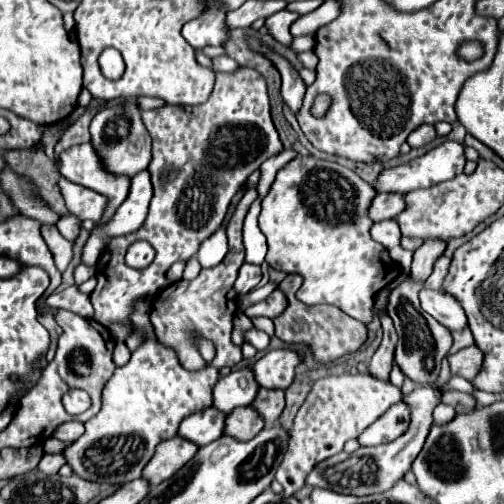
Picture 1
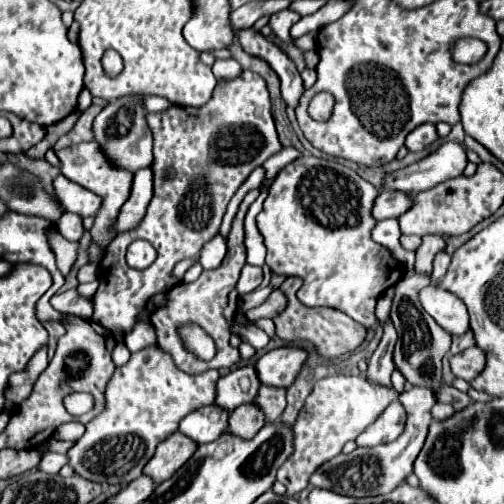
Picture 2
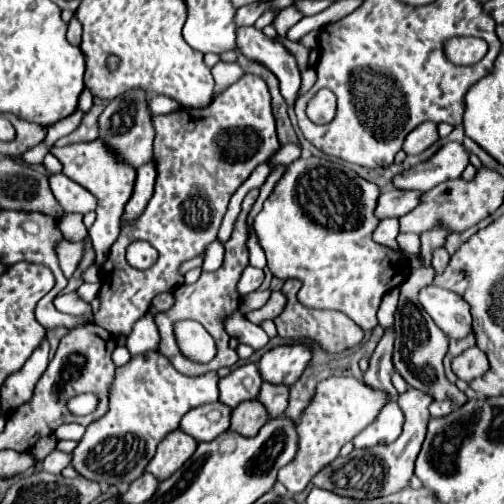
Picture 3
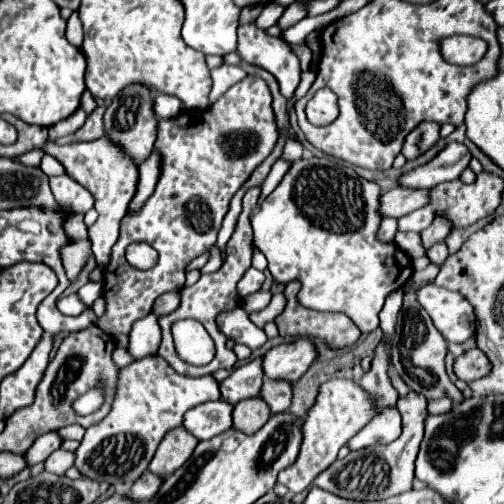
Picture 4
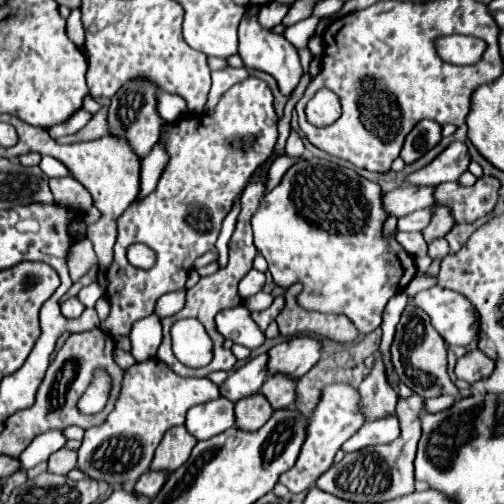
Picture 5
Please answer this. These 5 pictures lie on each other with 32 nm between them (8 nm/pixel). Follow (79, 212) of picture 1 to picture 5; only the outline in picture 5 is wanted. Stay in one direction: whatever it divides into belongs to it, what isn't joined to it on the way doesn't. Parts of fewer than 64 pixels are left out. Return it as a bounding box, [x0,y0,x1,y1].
[50,176,92,212]

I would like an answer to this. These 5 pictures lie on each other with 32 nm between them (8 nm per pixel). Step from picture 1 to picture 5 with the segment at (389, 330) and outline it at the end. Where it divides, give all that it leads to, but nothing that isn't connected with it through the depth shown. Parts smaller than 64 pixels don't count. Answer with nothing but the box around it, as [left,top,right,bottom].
[358,352,398,420]

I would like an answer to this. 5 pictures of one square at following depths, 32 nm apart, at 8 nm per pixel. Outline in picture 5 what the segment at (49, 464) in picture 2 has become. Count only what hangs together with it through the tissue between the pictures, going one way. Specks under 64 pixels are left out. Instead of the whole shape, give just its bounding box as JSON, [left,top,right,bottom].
[48,448,76,476]

